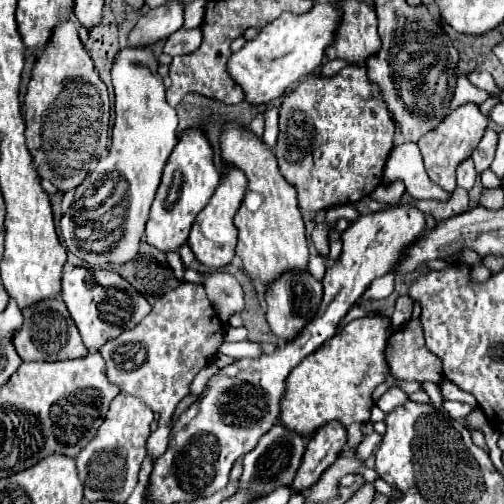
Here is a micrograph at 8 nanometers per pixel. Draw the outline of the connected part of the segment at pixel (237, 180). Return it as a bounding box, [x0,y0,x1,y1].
[188,165,248,269]

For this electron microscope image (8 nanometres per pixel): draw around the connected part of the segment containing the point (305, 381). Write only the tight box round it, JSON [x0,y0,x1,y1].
[280,313,392,435]

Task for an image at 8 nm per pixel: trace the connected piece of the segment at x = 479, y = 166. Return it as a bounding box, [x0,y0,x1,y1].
[472,129,498,173]

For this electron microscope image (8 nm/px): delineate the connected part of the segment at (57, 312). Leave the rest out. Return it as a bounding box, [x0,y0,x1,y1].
[14,295,88,361]

